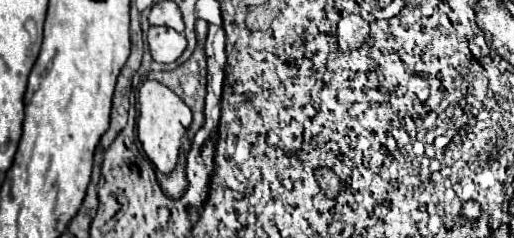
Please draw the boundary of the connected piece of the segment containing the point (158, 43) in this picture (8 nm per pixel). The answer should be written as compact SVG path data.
M150 26L148 30L148 44L152 58L156 62L174 62L180 58L180 54L186 48L186 38L184 34L166 28L166 26Z

